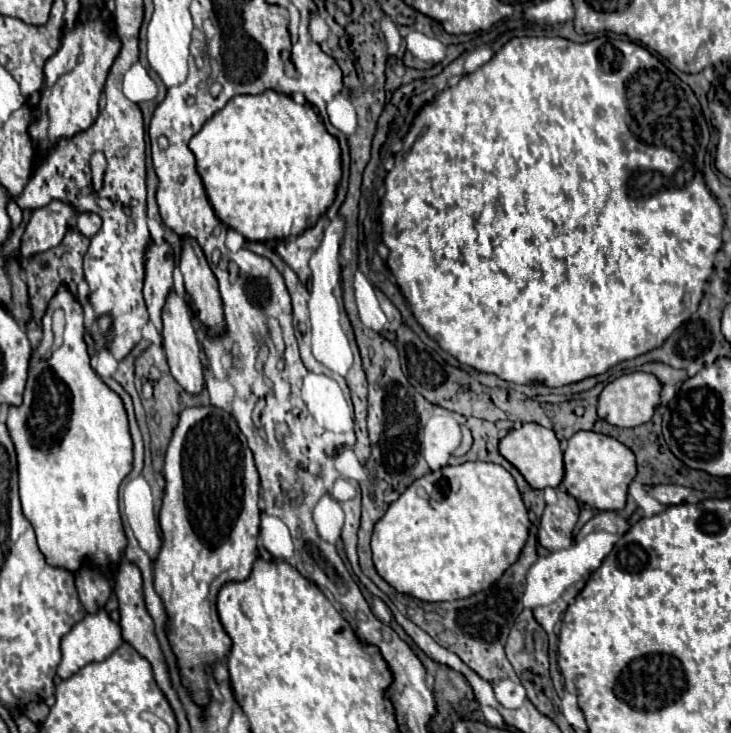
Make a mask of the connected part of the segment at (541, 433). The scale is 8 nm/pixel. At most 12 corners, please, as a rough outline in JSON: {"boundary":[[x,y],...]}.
{"boundary":[[522,424],[500,440],[500,454],[536,488],[558,488],[558,438]]}

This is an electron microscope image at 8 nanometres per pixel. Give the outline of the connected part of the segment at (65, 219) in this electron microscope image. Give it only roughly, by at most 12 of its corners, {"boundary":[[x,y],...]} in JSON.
{"boundary":[[34,210],[20,256],[58,246],[76,212]]}

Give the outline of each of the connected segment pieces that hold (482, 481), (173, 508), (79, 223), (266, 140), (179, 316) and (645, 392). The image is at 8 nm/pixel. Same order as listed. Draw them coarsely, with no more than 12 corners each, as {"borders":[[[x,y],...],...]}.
{"borders":[[[444,466],[372,534],[424,602],[488,588],[528,538],[512,474]],[[184,408],[164,458],[154,588],[184,686],[208,696],[216,614],[260,532],[252,450]],[[94,212],[76,216],[76,228],[92,238],[102,226],[102,218]],[[274,90],[190,140],[216,216],[246,240],[332,204],[338,140]],[[168,292],[162,348],[176,382],[204,386],[200,344],[186,298]],[[624,374],[602,390],[598,416],[646,424],[660,404],[654,374]]]}

